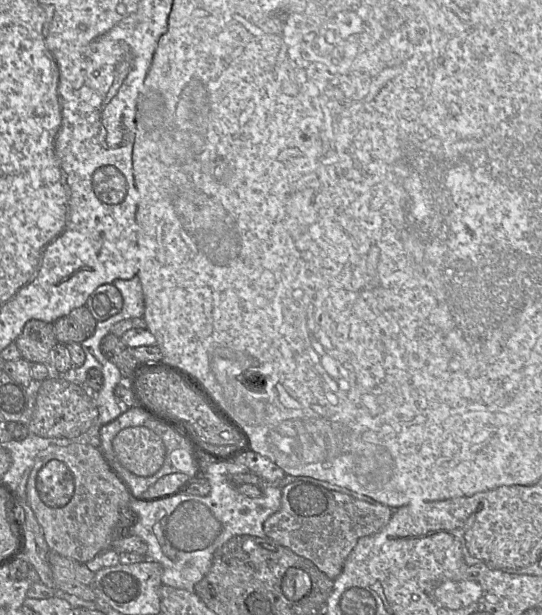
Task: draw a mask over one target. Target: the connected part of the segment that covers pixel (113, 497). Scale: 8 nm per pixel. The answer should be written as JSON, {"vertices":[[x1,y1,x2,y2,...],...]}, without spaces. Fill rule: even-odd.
{"vertices":[[89,443,67,446,50,445,38,453,27,482,28,503,43,531,51,552,87,563,111,548,113,530,123,508,129,508,130,497,124,486,110,473,97,447]]}

